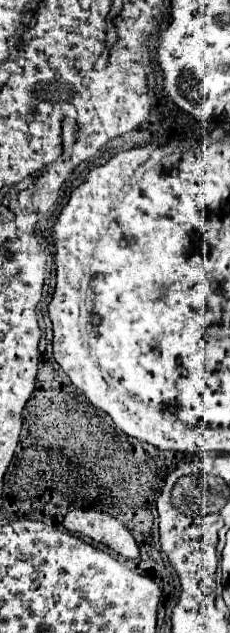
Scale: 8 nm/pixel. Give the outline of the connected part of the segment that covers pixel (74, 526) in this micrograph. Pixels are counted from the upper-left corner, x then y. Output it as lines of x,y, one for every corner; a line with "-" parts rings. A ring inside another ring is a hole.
72,509
62,525
76,535
90,537
96,543
106,545
108,549
116,551
126,559
140,557
140,549
130,535
130,531
112,515
94,509

